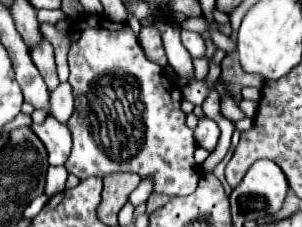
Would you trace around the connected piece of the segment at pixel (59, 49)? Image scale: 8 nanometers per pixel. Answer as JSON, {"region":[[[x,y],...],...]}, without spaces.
{"region":[[[42,23],[40,31],[44,35],[44,39],[48,39],[54,47],[54,55],[56,55],[56,67],[58,67],[58,77],[60,81],[68,79],[68,47],[70,47],[70,33],[68,31],[58,31],[54,25],[50,23]]]}

